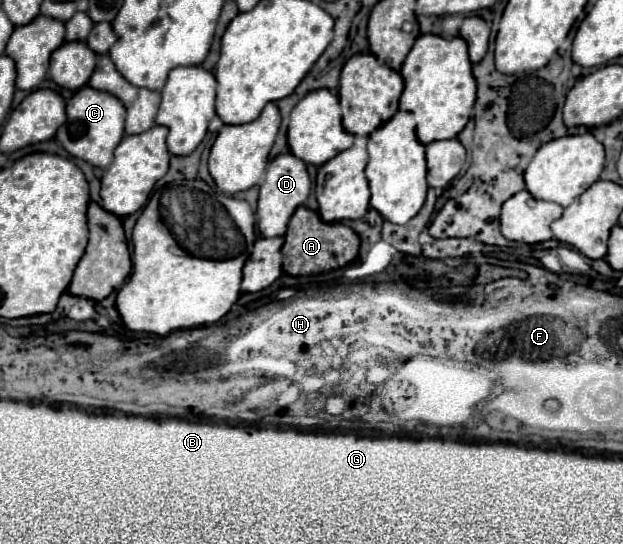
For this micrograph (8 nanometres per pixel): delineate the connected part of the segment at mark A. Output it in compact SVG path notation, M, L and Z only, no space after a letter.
M300 206L290 218L288 232L284 234L284 246L282 246L284 272L292 276L308 276L308 274L320 274L334 268L342 268L352 260L356 260L358 246L360 246L360 238L352 228L344 224L322 222L322 218L314 210Z

